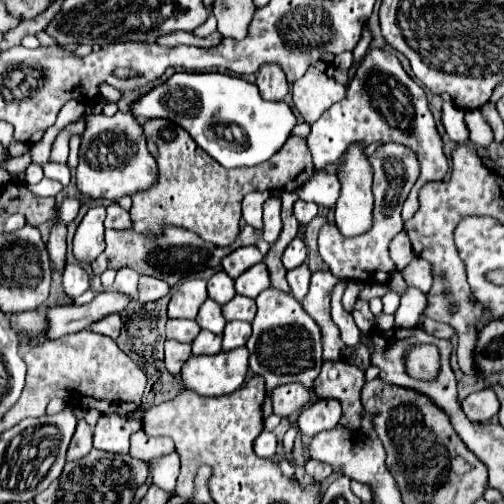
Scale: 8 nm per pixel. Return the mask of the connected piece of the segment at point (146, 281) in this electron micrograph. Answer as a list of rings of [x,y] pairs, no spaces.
[[[141,276],[139,278],[139,302],[155,302],[161,300],[169,292],[169,284],[163,280],[157,280],[153,276]]]

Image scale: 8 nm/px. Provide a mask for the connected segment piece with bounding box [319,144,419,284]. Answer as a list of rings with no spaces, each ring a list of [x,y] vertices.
[[[383,144],[371,154],[371,164],[375,170],[373,178],[373,194],[375,194],[375,208],[373,208],[373,226],[355,238],[345,238],[339,230],[329,230],[329,222],[323,224],[319,230],[319,254],[333,272],[341,280],[355,280],[355,282],[377,282],[387,284],[397,266],[389,258],[387,246],[403,230],[401,208],[407,200],[413,184],[419,178],[419,160],[415,152],[401,144]]]

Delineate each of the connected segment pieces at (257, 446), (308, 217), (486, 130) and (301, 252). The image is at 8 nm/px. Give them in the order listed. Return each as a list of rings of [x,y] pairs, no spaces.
[[[261,432],[253,444],[253,450],[259,458],[271,458],[277,450],[277,438],[271,432]]]
[[[297,200],[293,204],[293,212],[295,212],[295,218],[299,220],[299,224],[309,224],[317,216],[317,204],[315,202]]]
[[[465,112],[465,124],[469,128],[469,142],[475,146],[487,146],[493,140],[491,126],[483,120],[481,112]]]
[[[295,238],[295,240],[287,246],[287,250],[285,250],[285,254],[283,254],[283,266],[285,266],[287,270],[297,268],[297,266],[301,266],[301,264],[305,262],[305,258],[307,258],[307,246],[305,246],[305,242],[303,242],[301,238]]]

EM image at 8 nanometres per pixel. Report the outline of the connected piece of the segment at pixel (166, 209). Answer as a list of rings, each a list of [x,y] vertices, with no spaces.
[[[149,118],[143,124],[145,138],[147,138],[147,148],[149,154],[155,158],[159,166],[157,180],[151,188],[135,192],[133,194],[133,206],[131,206],[131,220],[133,220],[133,230],[143,232],[143,234],[157,234],[163,224],[175,224],[181,228],[187,228],[191,232],[197,232],[203,240],[213,242],[217,246],[229,246],[237,234],[239,234],[239,220],[241,220],[241,200],[247,192],[255,190],[297,190],[301,184],[305,184],[313,176],[313,160],[309,156],[307,142],[299,136],[291,136],[285,142],[285,148],[273,156],[273,160],[267,160],[265,164],[259,164],[257,168],[235,168],[227,170],[221,168],[215,160],[209,160],[201,148],[197,148],[197,142],[179,126],[173,124],[171,120],[165,118]]]

